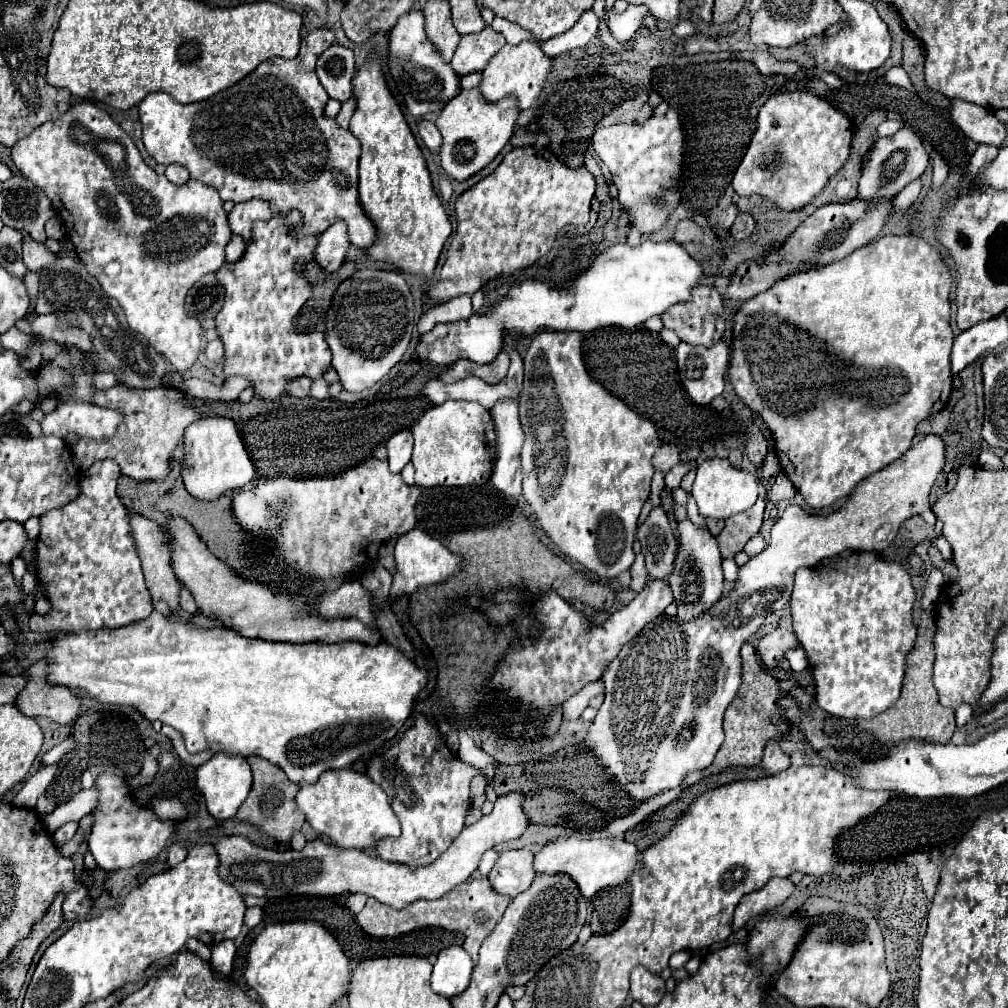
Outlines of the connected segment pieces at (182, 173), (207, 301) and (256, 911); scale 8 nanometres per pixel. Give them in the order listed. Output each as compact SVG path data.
M171 164L171 166L167 166L165 176L173 184L185 184L189 180L189 170L185 170L185 166L181 166L181 164Z
M215 274L203 276L193 288L187 292L185 310L189 316L197 320L215 318L223 306L223 286L217 282Z
M260 906L248 907L247 912L245 912L245 924L247 924L249 928L255 928L255 926L262 922L262 912L262 907Z

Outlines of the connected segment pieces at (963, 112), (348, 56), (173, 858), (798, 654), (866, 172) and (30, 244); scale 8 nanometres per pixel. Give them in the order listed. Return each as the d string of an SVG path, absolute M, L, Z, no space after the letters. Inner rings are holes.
M951 100L949 114L953 122L969 136L971 140L979 144L995 144L1001 146L1005 138L1005 126L993 116L991 110L969 104L965 100Z
M329 46L317 60L317 76L329 98L345 102L351 98L351 78L355 74L353 52L345 46Z
M177 841L172 842L167 848L167 864L177 866L181 860L185 860L187 850L185 846Z
M801 646L795 648L795 650L789 650L785 658L787 658L787 662L789 662L789 666L791 666L793 672L803 672L807 668L807 656L801 650Z
M903 126L897 134L889 138L877 138L871 146L871 160L861 170L859 178L859 194L861 198L885 198L899 194L911 180L919 178L929 164L929 154L919 138L919 134L907 126Z
M31 238L23 240L23 262L25 262L27 270L41 272L41 268L47 268L55 258L57 258L57 254L47 250L45 244L35 242Z

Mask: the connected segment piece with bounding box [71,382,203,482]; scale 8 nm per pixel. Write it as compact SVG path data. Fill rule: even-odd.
M119 382L117 386L99 392L95 396L97 406L101 408L113 408L121 410L127 416L127 424L119 428L115 438L97 444L88 438L81 438L72 446L74 464L85 471L93 463L107 458L113 458L121 466L121 474L129 476L137 482L149 482L149 480L161 480L171 468L173 452L183 442L183 434L189 422L199 420L203 414L197 412L197 406L193 406L179 390L175 388L155 388L155 390L133 390Z

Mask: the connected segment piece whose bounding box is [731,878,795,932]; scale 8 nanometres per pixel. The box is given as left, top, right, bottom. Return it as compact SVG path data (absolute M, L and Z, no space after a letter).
M771 878L765 884L765 888L747 894L735 908L735 914L731 920L731 932L737 932L749 920L763 916L763 914L775 910L777 906L781 906L791 896L793 890L795 890L795 886L787 878Z

